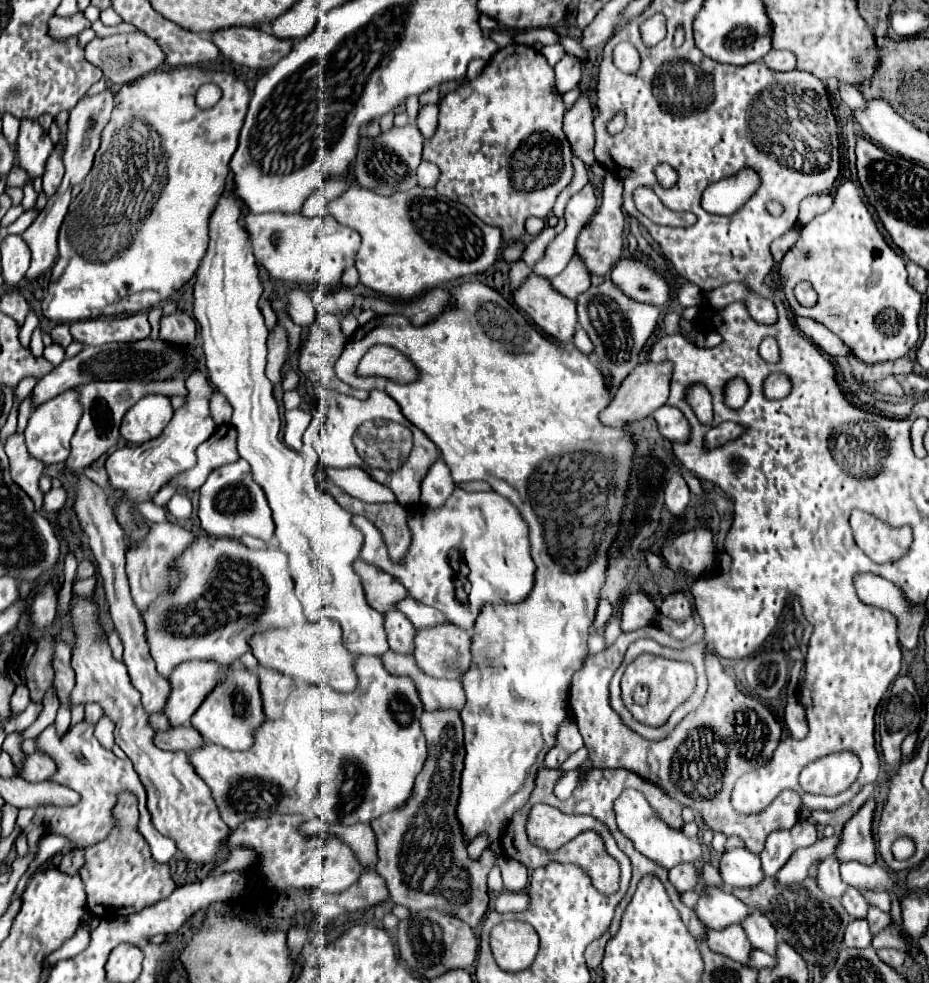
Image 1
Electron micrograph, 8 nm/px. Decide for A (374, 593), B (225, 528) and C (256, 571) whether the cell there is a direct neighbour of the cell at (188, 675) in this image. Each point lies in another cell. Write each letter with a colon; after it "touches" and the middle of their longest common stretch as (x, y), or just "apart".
A: apart
B: apart
C: touches (199, 660)

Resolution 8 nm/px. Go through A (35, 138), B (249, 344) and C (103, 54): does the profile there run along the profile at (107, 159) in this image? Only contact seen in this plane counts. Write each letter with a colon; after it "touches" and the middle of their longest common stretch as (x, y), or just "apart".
A: apart
B: touches (208, 236)
C: touches (139, 76)

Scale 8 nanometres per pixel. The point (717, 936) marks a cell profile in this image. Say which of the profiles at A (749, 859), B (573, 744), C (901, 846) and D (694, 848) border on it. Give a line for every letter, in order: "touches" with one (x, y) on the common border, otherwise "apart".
A: apart
B: apart
C: apart
D: apart

